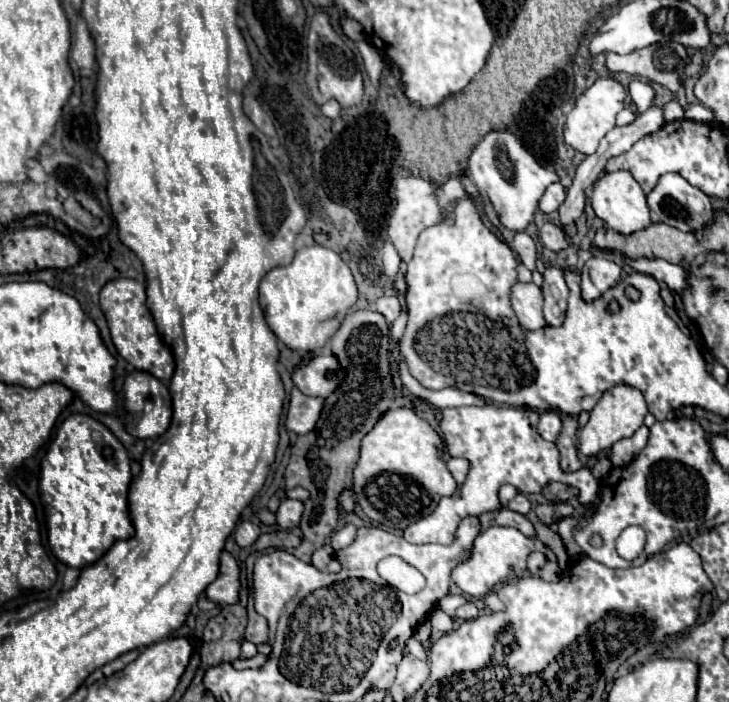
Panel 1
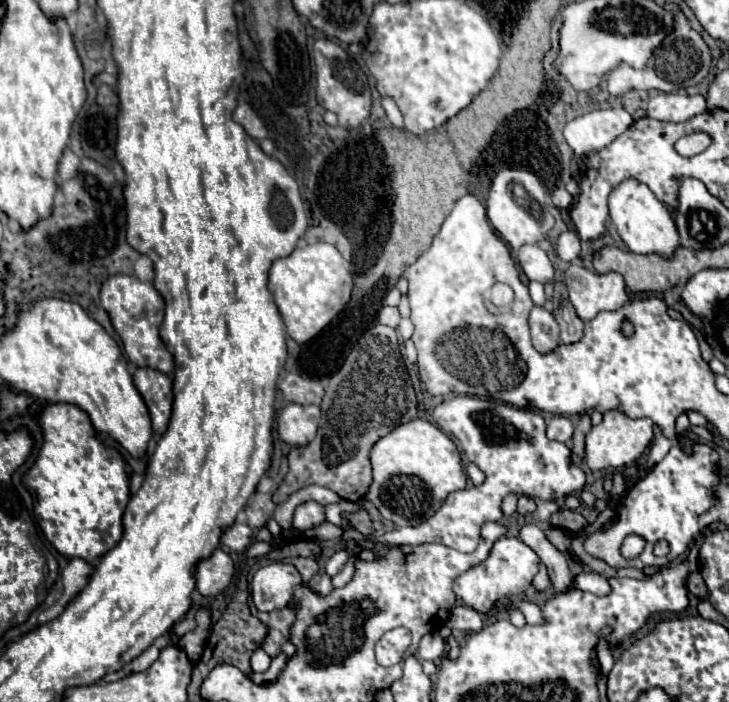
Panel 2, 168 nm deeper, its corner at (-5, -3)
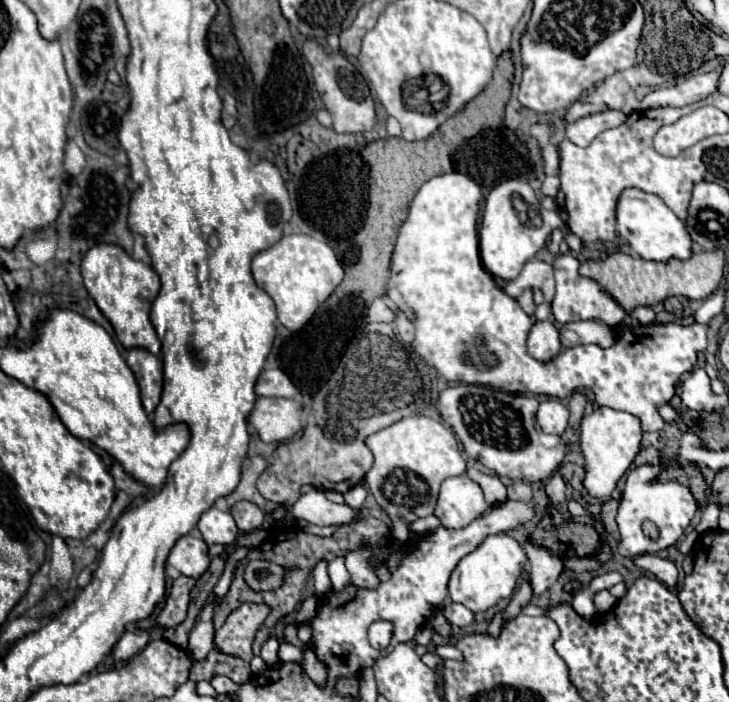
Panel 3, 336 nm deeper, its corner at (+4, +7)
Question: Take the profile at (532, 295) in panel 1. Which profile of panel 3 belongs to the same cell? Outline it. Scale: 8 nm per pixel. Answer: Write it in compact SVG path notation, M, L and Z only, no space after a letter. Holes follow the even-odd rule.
M535 321L527 337L529 355L539 361L549 361L561 351L559 331L551 321Z

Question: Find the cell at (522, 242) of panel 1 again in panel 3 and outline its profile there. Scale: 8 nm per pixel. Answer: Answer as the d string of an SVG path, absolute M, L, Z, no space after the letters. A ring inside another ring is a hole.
M529 259L519 277L515 281L511 281L505 291L513 297L519 297L521 291L525 287L535 287L535 289L541 289L543 295L545 295L545 301L551 301L553 295L555 295L555 279L553 279L553 265L545 263L545 261L539 261L539 259Z

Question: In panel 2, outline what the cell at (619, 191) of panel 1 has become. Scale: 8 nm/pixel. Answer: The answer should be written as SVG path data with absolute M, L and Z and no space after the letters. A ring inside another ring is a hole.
M634 179L620 183L610 195L610 217L618 229L618 235L632 253L640 255L658 253L664 259L672 259L674 251L680 247L680 235L672 215L644 183L638 183Z

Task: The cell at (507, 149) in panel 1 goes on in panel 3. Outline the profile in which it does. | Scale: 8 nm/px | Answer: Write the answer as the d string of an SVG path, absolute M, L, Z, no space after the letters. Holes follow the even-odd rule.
M507 179L495 185L485 197L479 229L479 249L485 269L499 279L513 281L519 275L523 263L535 257L535 253L545 245L551 231L559 227L563 227L563 219L559 217L559 213L541 209L537 195L527 181Z

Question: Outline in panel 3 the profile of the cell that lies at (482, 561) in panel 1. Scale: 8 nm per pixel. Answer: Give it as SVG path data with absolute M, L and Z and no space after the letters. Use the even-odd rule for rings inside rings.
M507 533L491 535L473 553L465 555L457 563L457 567L449 579L449 597L455 603L463 603L473 613L487 611L497 601L513 595L525 561L527 561L527 555L513 537L509 537Z

